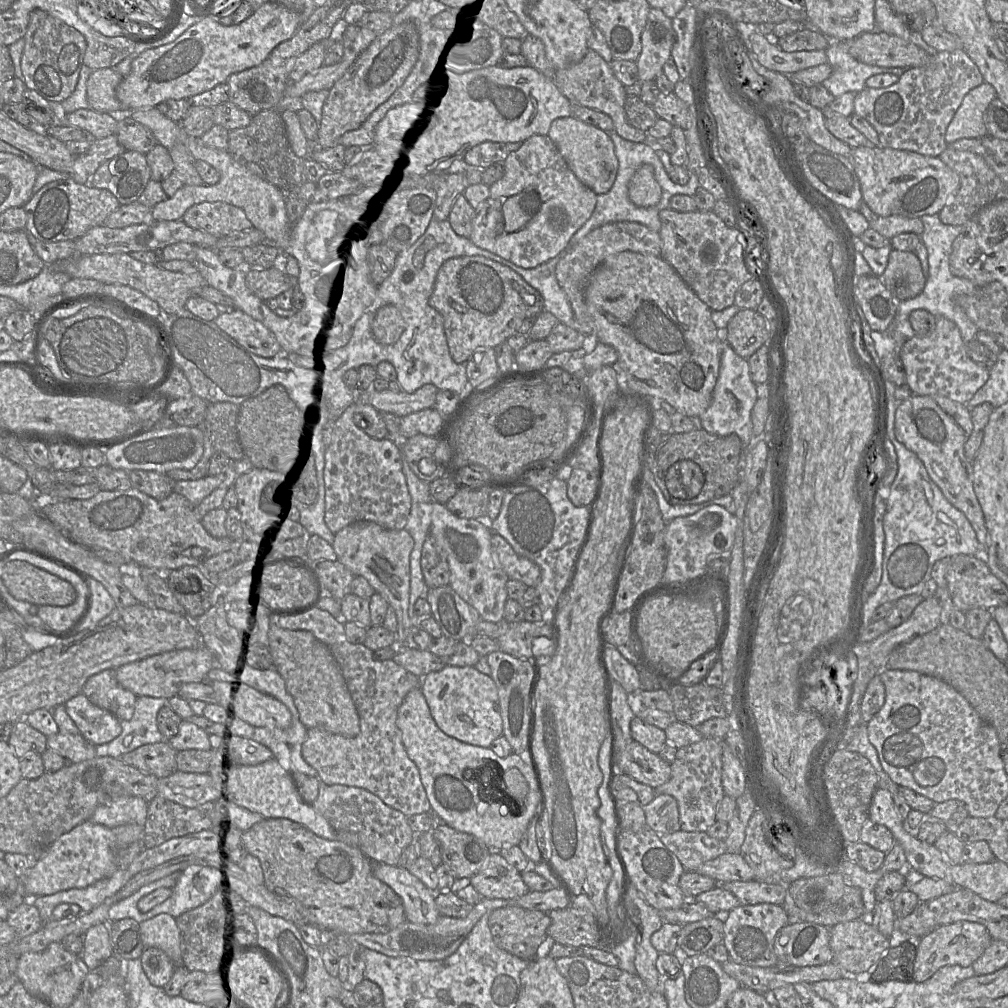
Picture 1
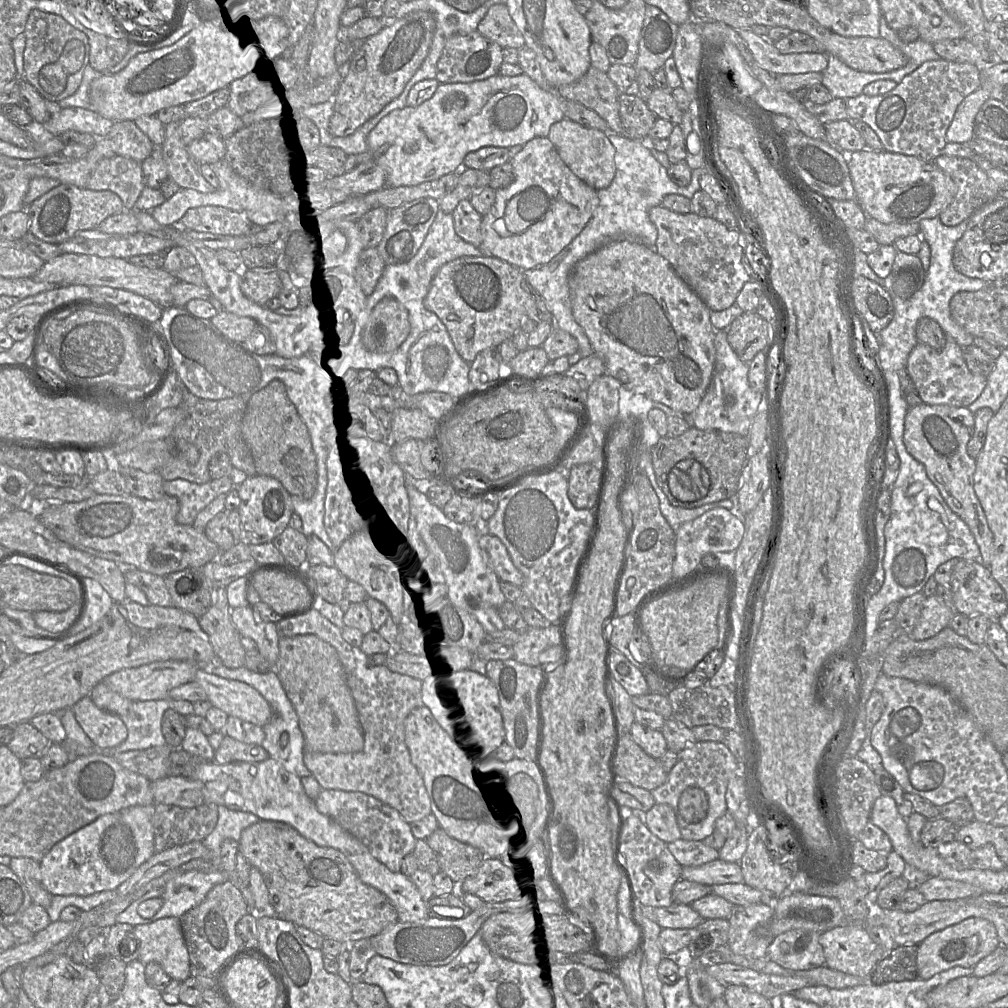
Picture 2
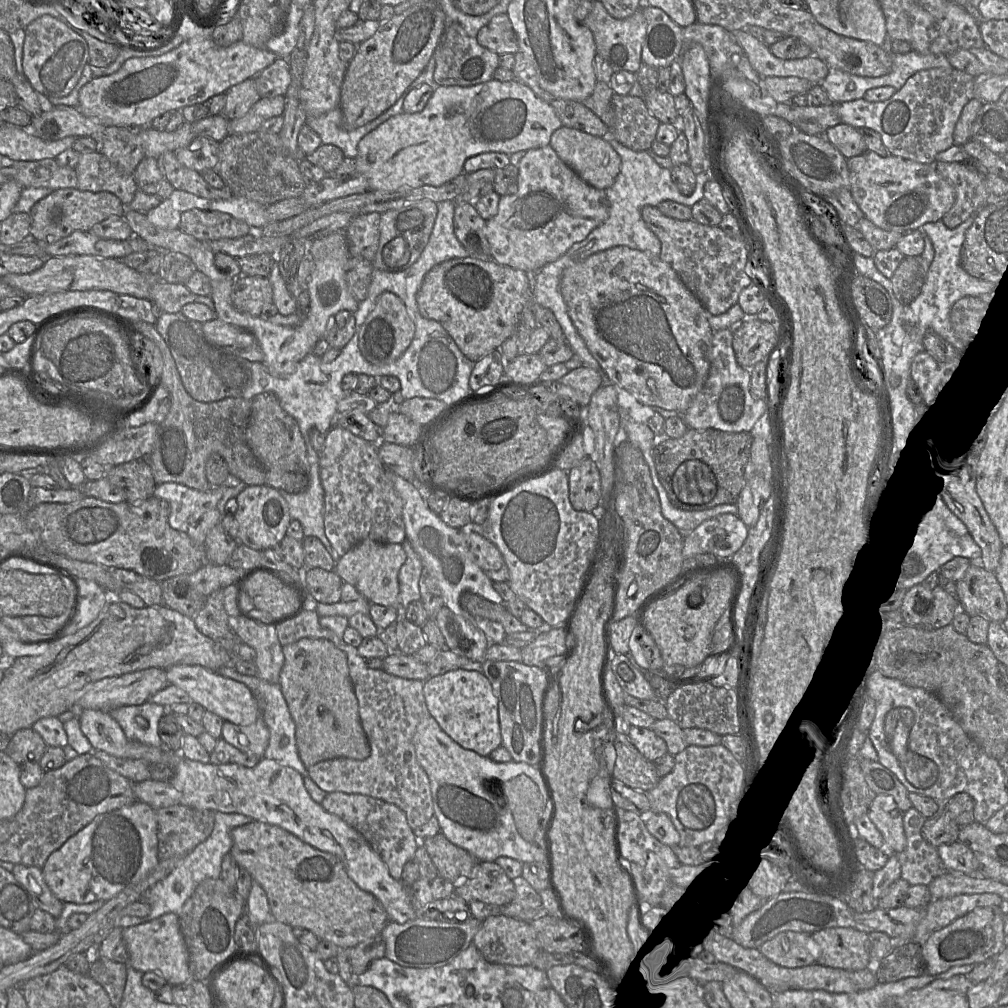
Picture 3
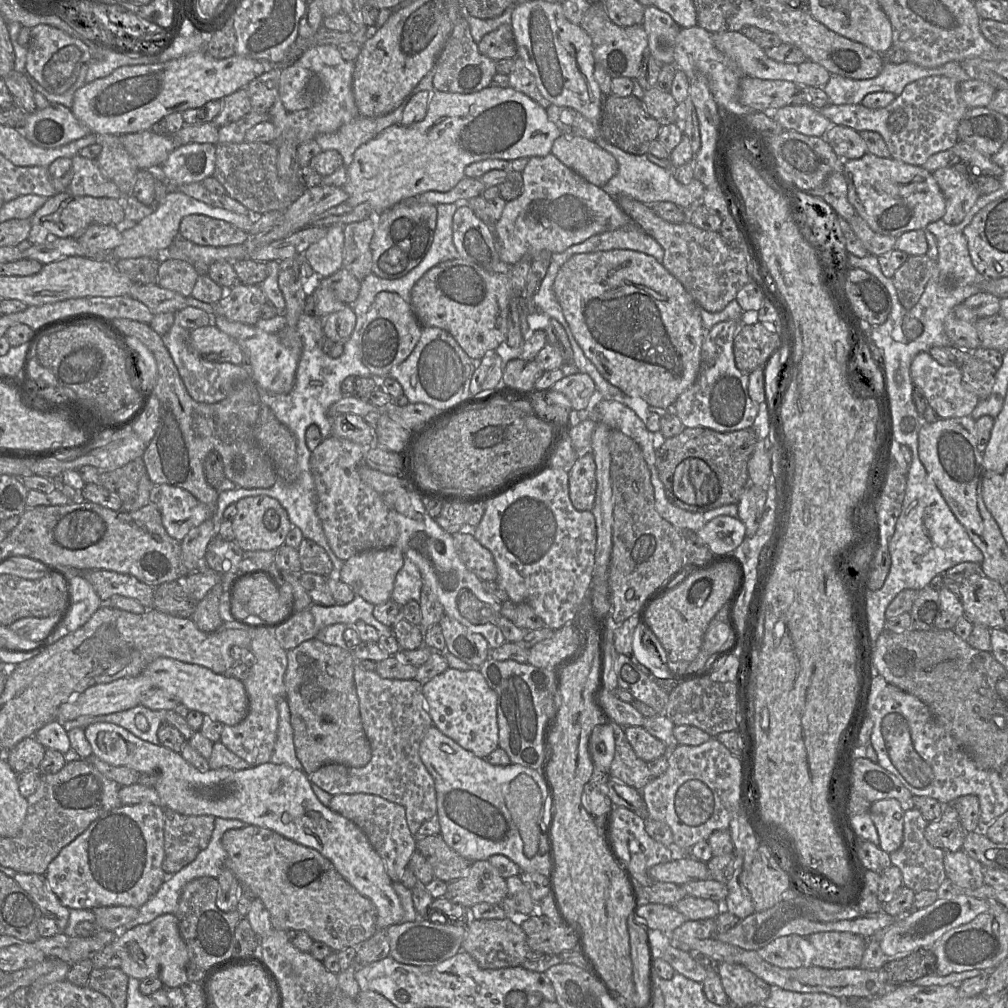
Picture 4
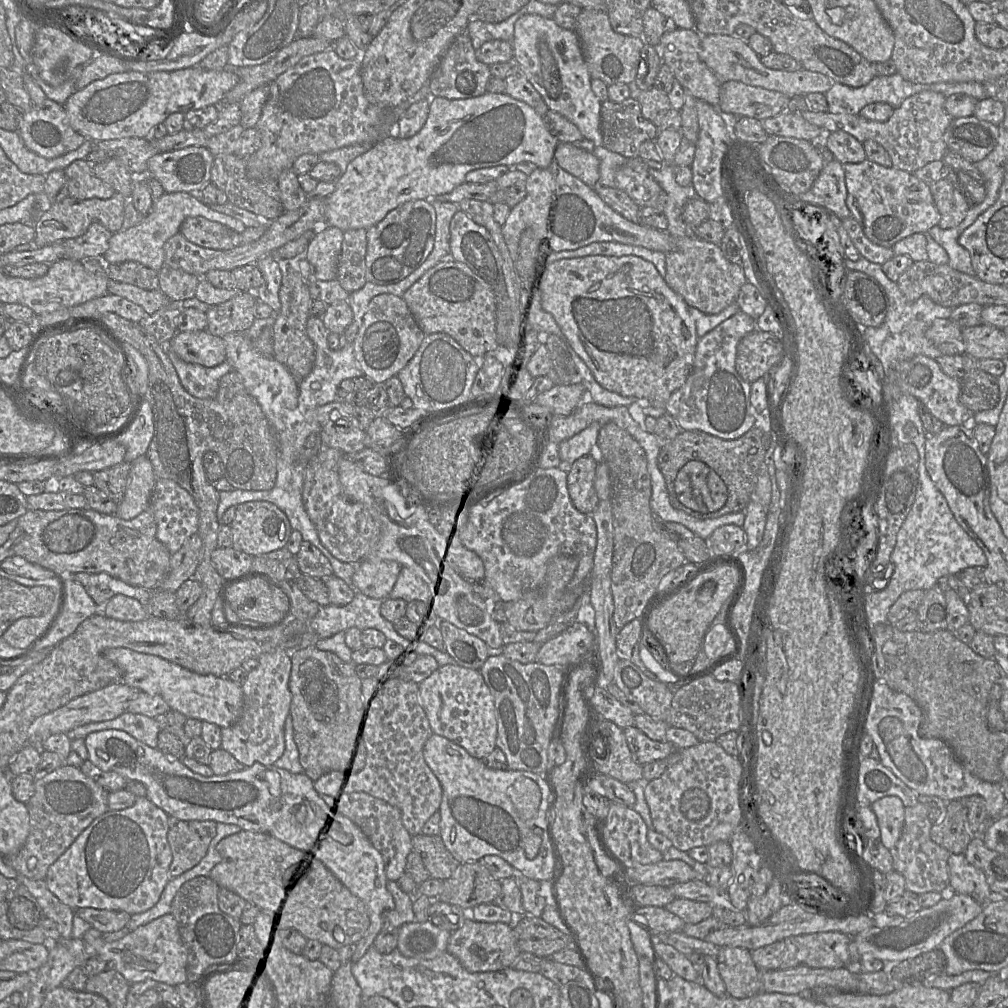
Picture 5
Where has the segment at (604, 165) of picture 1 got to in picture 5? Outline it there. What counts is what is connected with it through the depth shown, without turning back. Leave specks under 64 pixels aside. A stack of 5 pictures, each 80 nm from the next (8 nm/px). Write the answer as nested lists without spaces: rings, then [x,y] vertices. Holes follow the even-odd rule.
[[[559,142],[554,160],[573,176],[593,187],[598,184],[599,159],[592,153],[575,146],[573,143]]]

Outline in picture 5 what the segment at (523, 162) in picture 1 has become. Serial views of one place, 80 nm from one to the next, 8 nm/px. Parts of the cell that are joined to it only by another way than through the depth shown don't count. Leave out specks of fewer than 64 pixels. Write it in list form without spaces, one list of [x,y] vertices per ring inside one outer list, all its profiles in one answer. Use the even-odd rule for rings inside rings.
[[[553,160],[546,168],[537,167],[525,182],[526,195],[510,209],[502,227],[505,243],[514,260],[518,256],[522,232],[531,228],[538,240],[551,244],[556,252],[575,250],[594,242],[619,242],[668,253],[674,249],[674,237],[667,231],[636,224],[608,206],[593,187],[563,169]]]

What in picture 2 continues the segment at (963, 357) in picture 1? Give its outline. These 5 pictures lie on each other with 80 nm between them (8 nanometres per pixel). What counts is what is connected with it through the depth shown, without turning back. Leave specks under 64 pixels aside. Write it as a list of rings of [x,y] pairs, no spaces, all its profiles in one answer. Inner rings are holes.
[[[950,335],[945,337],[942,349],[918,343],[908,356],[906,370],[924,404],[965,408],[981,395],[987,378],[971,373],[963,359],[961,347]]]

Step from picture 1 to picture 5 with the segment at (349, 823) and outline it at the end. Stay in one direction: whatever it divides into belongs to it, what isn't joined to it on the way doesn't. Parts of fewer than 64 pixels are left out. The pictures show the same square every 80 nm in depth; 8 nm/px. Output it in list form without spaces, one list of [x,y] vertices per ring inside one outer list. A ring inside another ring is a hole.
[[[355,795],[336,799],[335,811],[355,823],[382,855],[389,881],[397,882],[405,873],[406,861],[413,851],[412,836],[402,822],[401,811],[387,802],[369,795]]]

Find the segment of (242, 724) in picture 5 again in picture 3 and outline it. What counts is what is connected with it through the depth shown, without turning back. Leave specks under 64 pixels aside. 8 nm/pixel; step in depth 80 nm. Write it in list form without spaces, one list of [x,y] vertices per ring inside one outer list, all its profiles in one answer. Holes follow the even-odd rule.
[[[239,614],[232,618],[232,630],[240,642],[256,652],[257,676],[269,683],[280,685],[280,673],[284,665],[283,646],[276,626],[257,623]],[[260,717],[250,725],[236,725],[224,721],[221,737],[240,751],[261,759],[268,747],[270,732]]]

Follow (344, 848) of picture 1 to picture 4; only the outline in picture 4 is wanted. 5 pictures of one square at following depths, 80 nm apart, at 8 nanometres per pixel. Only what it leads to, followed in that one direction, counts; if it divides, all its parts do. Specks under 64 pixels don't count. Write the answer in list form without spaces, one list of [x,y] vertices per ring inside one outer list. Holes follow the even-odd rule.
[[[255,825],[226,831],[222,837],[222,845],[227,852],[226,868],[234,873],[254,898],[263,902],[273,929],[304,931],[313,941],[325,943],[333,952],[357,947],[376,932],[377,910],[373,903],[351,886],[332,862],[317,850]]]

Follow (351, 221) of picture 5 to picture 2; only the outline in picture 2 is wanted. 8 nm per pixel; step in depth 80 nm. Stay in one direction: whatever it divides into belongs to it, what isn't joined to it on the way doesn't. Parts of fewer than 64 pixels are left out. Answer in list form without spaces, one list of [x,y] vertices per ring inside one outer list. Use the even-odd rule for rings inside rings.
[[[524,73],[517,76],[496,74],[470,83],[439,84],[434,95],[421,105],[391,111],[368,134],[368,152],[384,171],[385,186],[415,186],[455,173],[462,168],[468,153],[482,147],[510,148],[523,146],[536,137],[548,137],[550,127],[564,118],[560,96],[543,90]]]

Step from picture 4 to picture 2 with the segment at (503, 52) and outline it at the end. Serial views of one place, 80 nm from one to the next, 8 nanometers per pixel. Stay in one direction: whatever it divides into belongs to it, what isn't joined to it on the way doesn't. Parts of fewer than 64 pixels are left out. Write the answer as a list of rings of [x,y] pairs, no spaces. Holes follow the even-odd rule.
[[[497,3],[489,8],[478,25],[478,32],[502,48],[520,50],[525,45],[522,33],[512,19],[505,3]]]

